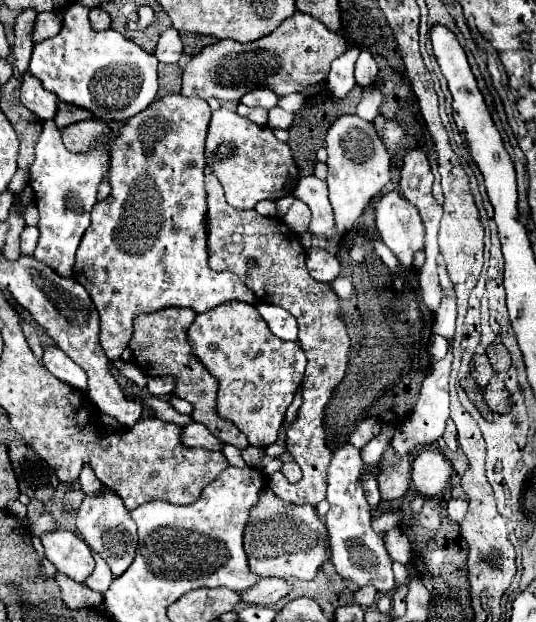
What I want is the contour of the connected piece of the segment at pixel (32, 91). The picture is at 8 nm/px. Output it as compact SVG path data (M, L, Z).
M32 74L22 76L20 100L40 120L48 120L56 114L56 104L58 104L56 96L52 96L52 92L44 92L42 84Z

